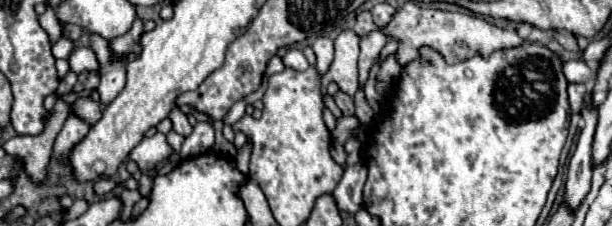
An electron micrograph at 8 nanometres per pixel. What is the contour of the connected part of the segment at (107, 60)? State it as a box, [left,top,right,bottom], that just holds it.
[91,34,125,106]

